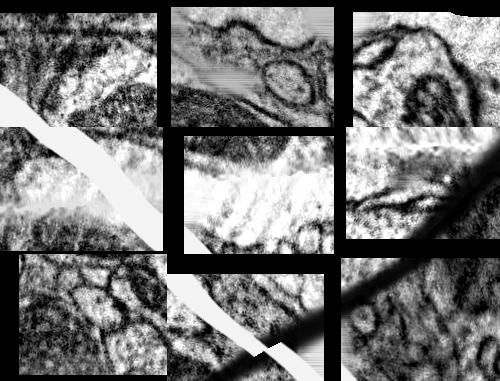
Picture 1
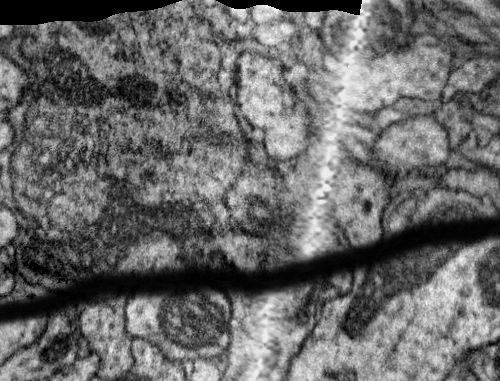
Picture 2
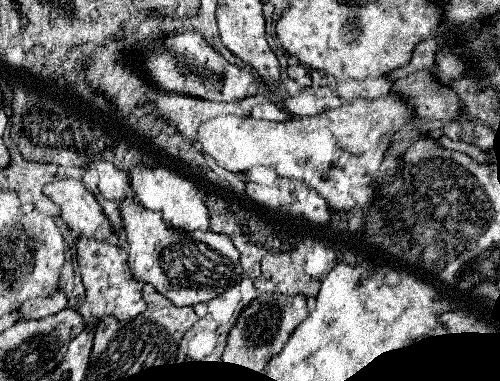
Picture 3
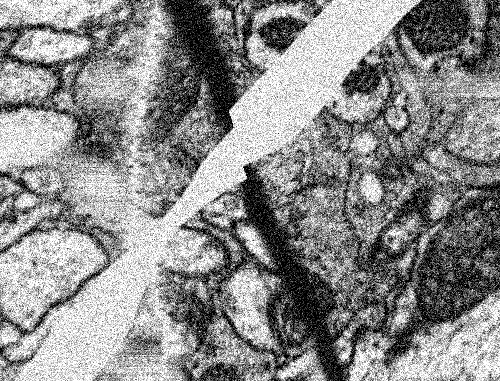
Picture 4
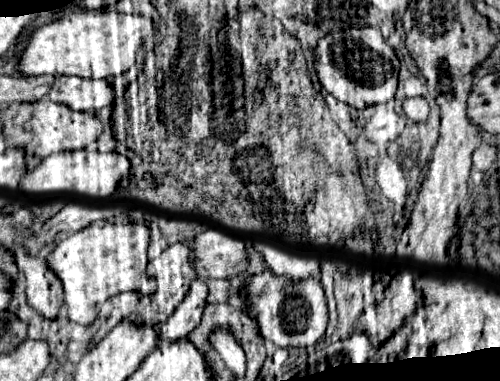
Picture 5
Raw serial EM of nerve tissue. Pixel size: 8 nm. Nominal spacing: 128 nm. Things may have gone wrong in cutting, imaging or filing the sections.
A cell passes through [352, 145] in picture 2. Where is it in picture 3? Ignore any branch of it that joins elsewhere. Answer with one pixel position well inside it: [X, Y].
[310, 101]

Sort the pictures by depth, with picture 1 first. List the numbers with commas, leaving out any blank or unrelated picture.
1, 3, 2, 4, 5

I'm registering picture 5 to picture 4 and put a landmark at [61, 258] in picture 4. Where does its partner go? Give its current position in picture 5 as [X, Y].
[104, 258]

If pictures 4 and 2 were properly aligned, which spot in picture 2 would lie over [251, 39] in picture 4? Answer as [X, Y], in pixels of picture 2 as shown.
[244, 91]

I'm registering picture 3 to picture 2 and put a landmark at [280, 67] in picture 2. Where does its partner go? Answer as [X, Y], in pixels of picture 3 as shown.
[270, 7]

